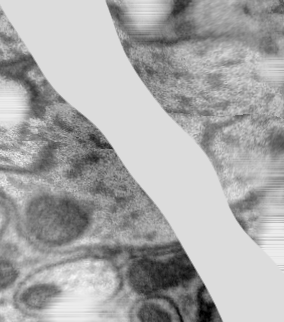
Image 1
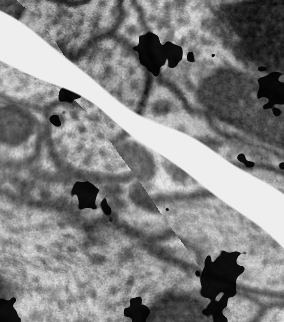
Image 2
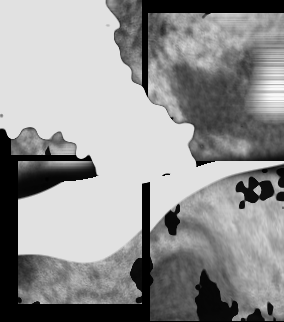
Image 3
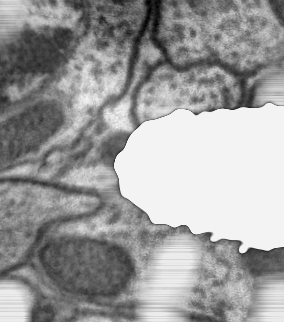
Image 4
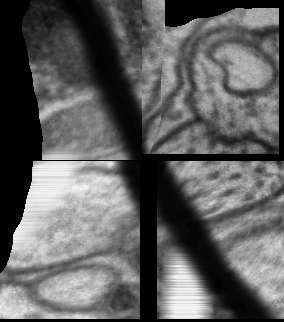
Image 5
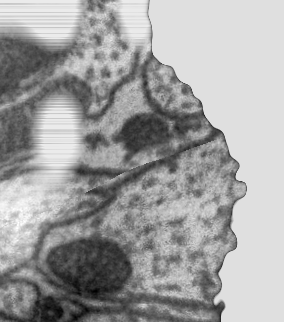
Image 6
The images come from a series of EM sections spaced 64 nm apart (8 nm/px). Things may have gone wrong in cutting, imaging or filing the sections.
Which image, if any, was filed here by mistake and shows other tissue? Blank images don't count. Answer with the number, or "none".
1

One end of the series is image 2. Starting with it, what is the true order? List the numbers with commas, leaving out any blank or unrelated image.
2, 5, 6, 3, 4

